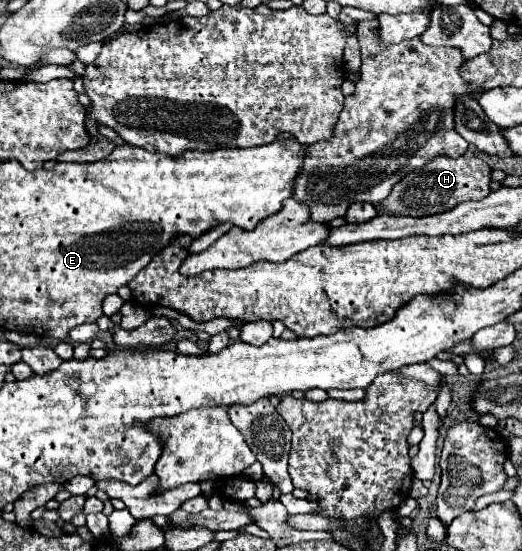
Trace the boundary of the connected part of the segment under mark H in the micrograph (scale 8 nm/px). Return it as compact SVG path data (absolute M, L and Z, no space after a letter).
M433 158L423 166L423 170L415 170L407 174L407 178L399 180L387 200L375 204L377 214L403 214L403 216L427 216L427 214L439 214L455 208L461 202L467 200L479 200L485 198L491 190L491 178L489 178L491 166L485 164L481 158Z

